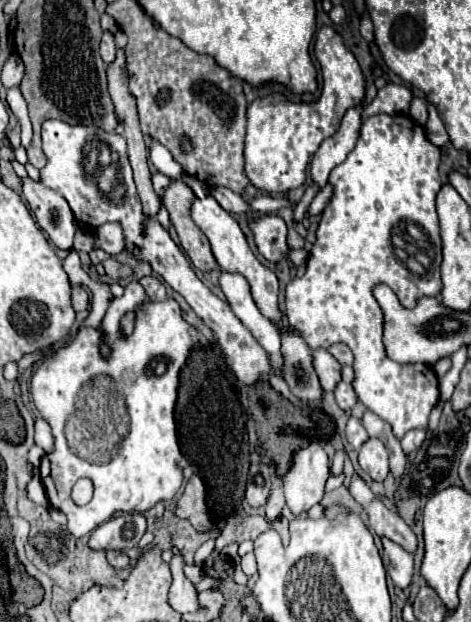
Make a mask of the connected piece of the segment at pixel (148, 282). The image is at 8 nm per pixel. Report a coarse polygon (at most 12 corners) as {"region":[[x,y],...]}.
{"region":[[156,277],[140,279],[152,301],[166,299],[166,287]]}

